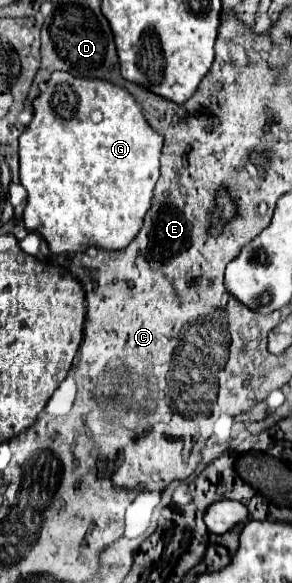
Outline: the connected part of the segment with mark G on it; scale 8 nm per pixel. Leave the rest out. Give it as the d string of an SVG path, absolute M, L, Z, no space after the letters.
M55 71L51 75L51 79L47 81L45 91L33 101L33 109L35 109L33 121L23 131L23 135L19 137L19 159L21 159L19 161L19 167L21 167L19 173L21 173L21 185L27 189L27 205L23 211L23 223L25 223L27 231L39 233L47 241L49 251L55 255L81 253L87 247L101 247L107 251L125 249L133 241L133 237L141 231L143 217L151 207L153 189L155 189L155 183L159 179L159 155L161 155L161 147L163 147L163 137L149 127L149 123L143 117L141 105L135 101L133 95L129 95L123 87L117 87L117 85L103 81L103 79L79 79L79 77L73 77L71 73Z

